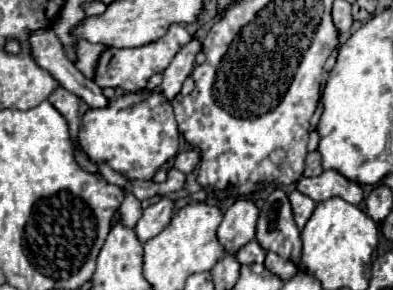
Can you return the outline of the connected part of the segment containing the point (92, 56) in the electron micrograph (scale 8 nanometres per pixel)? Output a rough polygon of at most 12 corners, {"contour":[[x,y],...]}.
{"contour":[[78,44],[76,68],[94,78],[98,60],[106,46]]}

